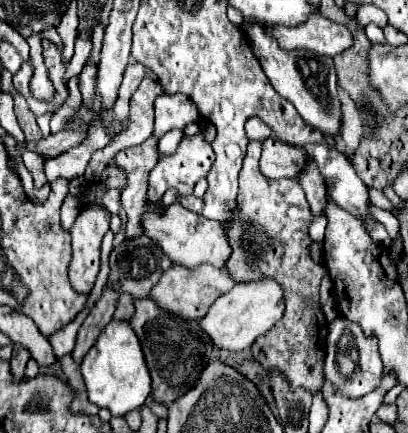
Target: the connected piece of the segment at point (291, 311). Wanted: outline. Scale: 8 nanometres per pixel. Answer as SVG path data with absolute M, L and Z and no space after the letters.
M250 141L240 170L240 192L236 222L224 226L232 254L224 264L234 282L252 282L256 278L272 278L284 290L286 310L278 324L252 344L254 358L264 366L268 374L280 374L292 388L304 388L316 394L324 386L324 354L328 322L320 308L320 280L326 268L310 258L308 226L312 222L312 210L306 202L304 190L296 178L270 180L260 172L261 141Z

